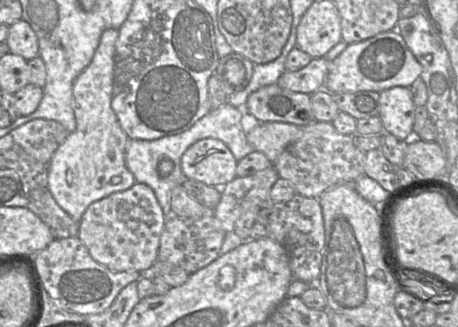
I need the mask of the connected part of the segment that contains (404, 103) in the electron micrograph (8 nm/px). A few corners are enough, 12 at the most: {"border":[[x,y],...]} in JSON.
{"border":[[409,87],[380,92],[383,133],[413,137],[415,104]]}

